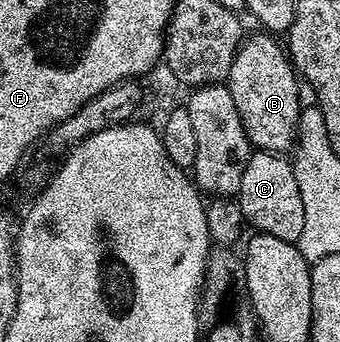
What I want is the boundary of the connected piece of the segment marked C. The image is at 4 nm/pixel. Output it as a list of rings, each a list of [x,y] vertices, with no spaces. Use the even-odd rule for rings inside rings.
[[[252,150],[249,157],[249,165],[245,165],[245,173],[241,176],[241,189],[237,196],[237,202],[244,220],[255,226],[256,232],[264,231],[273,237],[281,237],[281,241],[289,241],[298,244],[301,233],[305,229],[305,205],[301,205],[301,189],[297,185],[294,166],[287,163],[282,154],[273,151]]]

